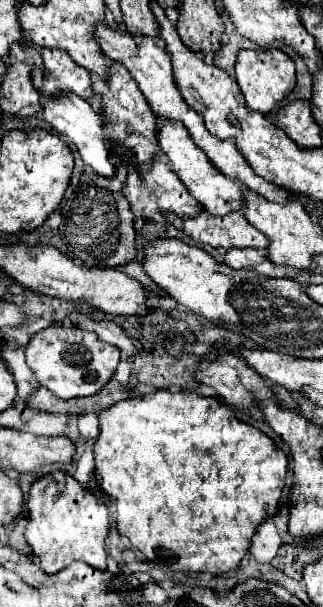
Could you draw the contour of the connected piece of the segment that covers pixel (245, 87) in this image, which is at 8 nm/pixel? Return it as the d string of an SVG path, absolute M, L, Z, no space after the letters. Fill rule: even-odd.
M277 47L271 49L239 49L235 61L235 79L245 97L249 109L255 109L263 115L269 115L275 109L275 103L281 101L295 87L295 65L293 61Z

